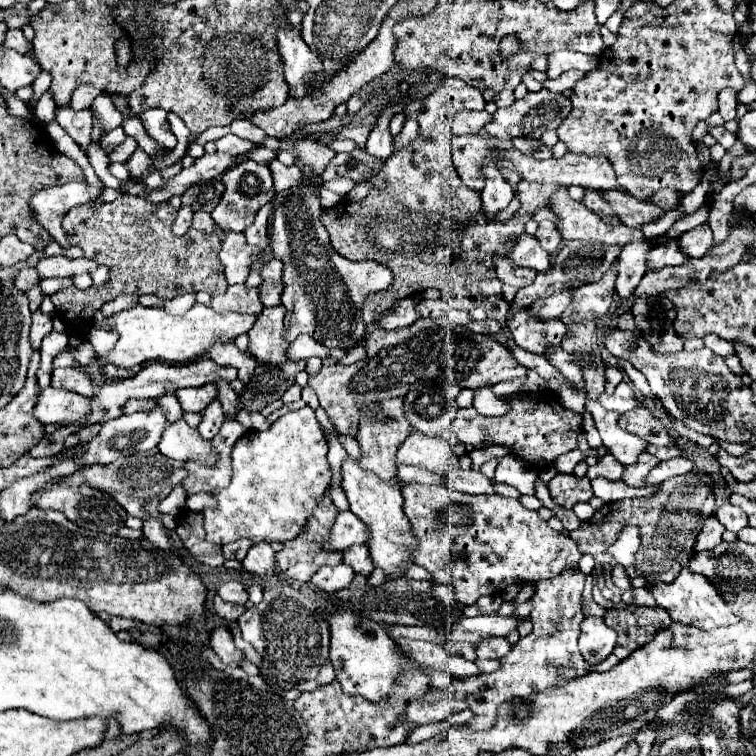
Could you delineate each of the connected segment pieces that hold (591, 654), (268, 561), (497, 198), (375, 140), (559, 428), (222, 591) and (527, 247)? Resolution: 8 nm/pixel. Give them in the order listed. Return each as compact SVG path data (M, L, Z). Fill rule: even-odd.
M588 616L582 620L578 646L588 664L598 664L612 654L616 646L616 632L604 624L604 620Z
M258 542L250 548L248 556L244 558L244 568L252 574L258 574L260 578L272 578L274 576L274 566L276 566L276 560L274 560L274 550L268 542Z
M488 162L482 172L486 174L486 182L484 182L486 186L484 186L482 194L480 194L480 198L482 198L482 212L484 212L488 222L494 222L496 214L502 212L510 204L514 194L512 194L512 186L502 180L502 176L496 170L494 162Z
M396 100L380 112L380 116L378 116L378 120L376 120L376 124L370 132L370 138L366 142L366 152L372 154L374 158L390 158L390 154L392 154L392 134L388 130L388 124L390 124L394 114L404 110L404 106L406 106L406 100Z
M522 392L512 398L512 410L506 416L488 418L478 414L474 408L466 408L458 410L452 426L462 444L472 444L476 448L480 448L484 440L488 442L486 446L504 444L512 448L514 456L518 456L520 460L532 466L544 466L552 464L560 454L566 454L578 446L576 436L582 430L582 418L576 412L566 410L556 398L550 398L550 394L546 392Z
M226 582L218 588L218 594L232 604L246 604L248 602L248 592L242 582Z
M530 234L518 236L516 246L514 246L510 258L512 258L514 264L518 264L518 266L534 268L536 272L542 272L542 274L548 274L548 272L550 272L550 266L552 266L550 254L546 254L546 252L538 246L538 240L536 240L534 236L530 236Z

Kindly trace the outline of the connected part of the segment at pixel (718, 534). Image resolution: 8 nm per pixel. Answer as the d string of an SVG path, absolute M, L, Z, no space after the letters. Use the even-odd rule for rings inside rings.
M710 516L704 522L704 528L700 530L700 534L696 536L696 544L694 544L694 552L702 552L708 548L714 548L722 542L722 534L724 534L724 526L718 522L716 516Z

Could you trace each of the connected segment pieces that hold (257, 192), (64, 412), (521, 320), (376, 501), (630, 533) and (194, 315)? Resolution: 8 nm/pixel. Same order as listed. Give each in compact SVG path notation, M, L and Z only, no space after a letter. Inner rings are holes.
M242 160L234 168L226 170L226 174L222 176L222 182L226 186L226 190L224 190L224 196L222 196L220 204L214 208L212 218L214 218L214 222L222 230L244 232L246 226L250 226L250 222L254 222L256 212L274 198L270 168L268 168L268 164L258 164L258 162L252 162L252 160Z
M50 386L42 390L34 416L44 424L74 424L84 418L86 410L90 410L90 398Z
M528 310L514 314L508 322L508 328L520 348L544 358L548 358L550 348L558 348L560 342L568 336L568 328L562 320L540 322L532 318Z
M348 458L342 464L342 486L346 490L348 502L350 502L350 510L366 524L366 528L370 530L372 538L368 542L374 566L382 568L386 572L386 580L390 578L402 578L404 570L408 568L410 562L414 562L414 550L418 548L418 540L412 534L412 526L406 518L406 514L402 512L402 492L394 486L394 480L380 480L378 476L374 476L372 472L366 472L360 468L358 460Z
M624 528L620 530L616 542L608 548L608 552L614 556L616 564L622 566L624 570L628 570L630 566L634 566L634 558L636 558L636 552L640 548L640 534L638 534L638 528Z
M136 304L130 310L124 310L106 318L106 324L110 326L108 330L116 332L118 340L112 352L108 352L106 356L96 354L94 360L102 364L114 364L118 368L132 368L136 364L154 362L154 360L168 362L168 364L186 364L206 354L216 340L230 342L238 334L248 332L254 326L254 322L256 322L256 316L236 314L236 312L220 314L220 312L214 312L210 306L202 306L202 304L194 304L182 316L166 314L162 308L144 308Z

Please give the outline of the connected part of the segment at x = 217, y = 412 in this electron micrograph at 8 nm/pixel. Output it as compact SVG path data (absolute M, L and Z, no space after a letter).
M214 400L212 404L208 404L208 408L204 410L204 420L202 420L200 426L198 426L198 432L202 434L202 438L206 438L206 440L214 438L214 436L218 434L220 426L222 426L224 418L226 418L226 416L224 416L222 406L220 406L218 400Z

